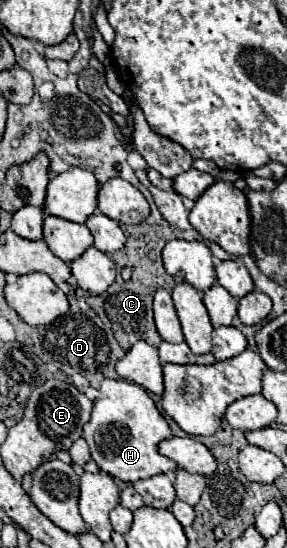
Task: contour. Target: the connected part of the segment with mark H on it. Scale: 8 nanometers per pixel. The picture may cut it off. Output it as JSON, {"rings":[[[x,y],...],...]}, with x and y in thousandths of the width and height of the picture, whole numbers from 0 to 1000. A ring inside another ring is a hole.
{"rings":[[[362,693],[348,715],[355,726],[328,734],[321,759],[293,774],[293,803],[307,807],[321,839],[348,850],[348,858],[432,880],[613,861],[613,847],[544,821],[557,803],[599,799],[599,788],[516,715],[439,693]]]}

